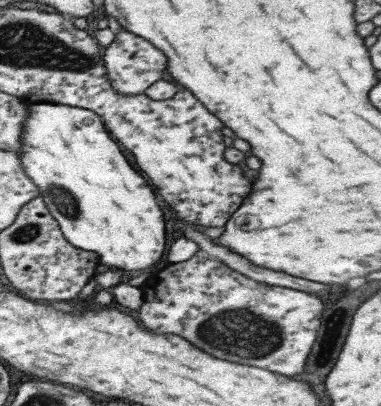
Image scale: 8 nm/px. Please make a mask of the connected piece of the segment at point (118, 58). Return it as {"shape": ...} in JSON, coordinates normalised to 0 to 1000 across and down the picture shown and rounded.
{"shape":[[[315,69],[304,81],[304,99],[276,123],[273,153],[281,160],[283,192],[304,227],[325,236],[362,236],[375,234],[404,204],[430,192],[441,143],[388,99]]]}

